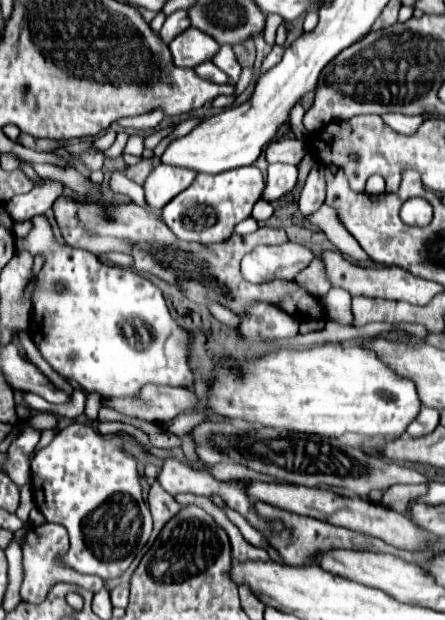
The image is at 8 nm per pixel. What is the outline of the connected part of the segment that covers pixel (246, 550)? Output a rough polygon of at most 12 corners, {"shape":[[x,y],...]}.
{"shape":[[191,493],[175,497],[181,505],[199,505],[225,533],[229,533],[233,559],[261,559],[269,553],[243,539],[227,515],[207,497]]}

